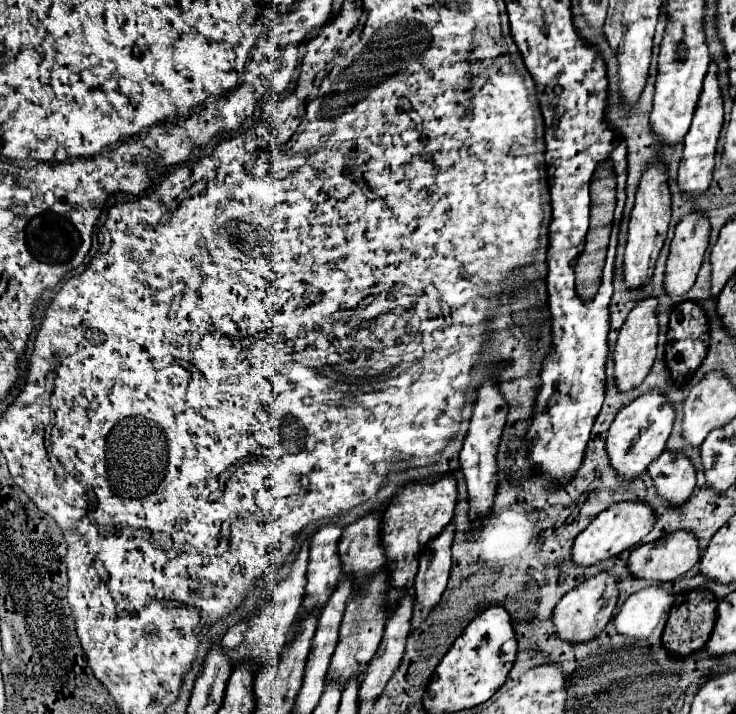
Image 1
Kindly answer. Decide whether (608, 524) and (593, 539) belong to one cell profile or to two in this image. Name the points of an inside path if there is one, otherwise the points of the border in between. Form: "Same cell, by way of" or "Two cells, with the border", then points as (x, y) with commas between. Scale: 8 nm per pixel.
Same cell, by way of (603, 534)

